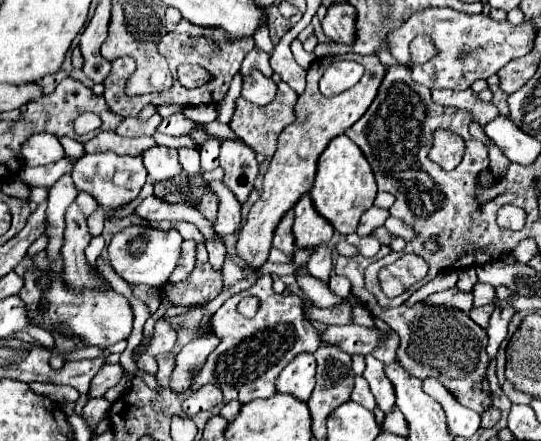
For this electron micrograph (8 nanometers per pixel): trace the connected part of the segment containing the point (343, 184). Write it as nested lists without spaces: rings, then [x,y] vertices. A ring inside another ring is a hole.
[[[336,136],[318,158],[316,182],[310,188],[308,196],[316,212],[326,218],[334,230],[338,230],[342,236],[356,232],[360,216],[374,204],[376,180],[362,150],[348,136]]]

